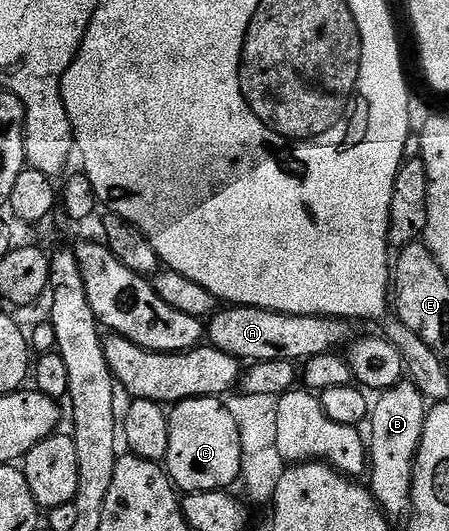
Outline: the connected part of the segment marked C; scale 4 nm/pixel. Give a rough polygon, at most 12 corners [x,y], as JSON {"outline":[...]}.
{"outline":[[224,399],[180,400],[163,461],[185,494],[242,479],[239,426]]}

